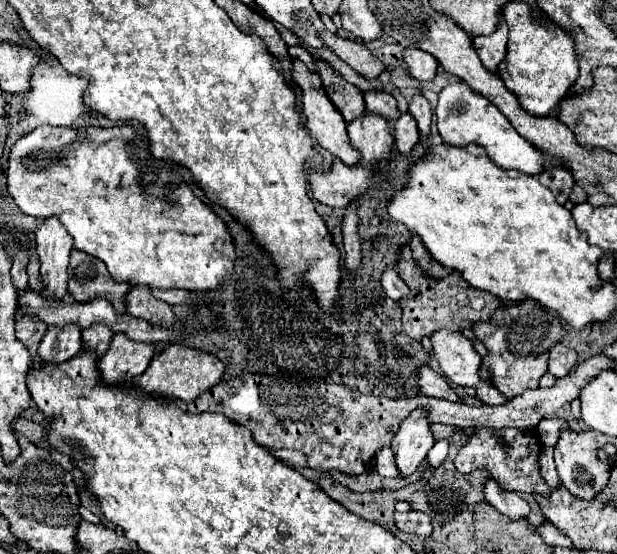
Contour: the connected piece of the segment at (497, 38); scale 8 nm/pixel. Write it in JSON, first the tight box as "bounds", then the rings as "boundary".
{"bounds":[472,16,508,72],"boundary":[[[500,16],[500,24],[498,30],[490,36],[480,36],[480,38],[472,38],[472,44],[484,64],[484,68],[488,68],[488,72],[496,72],[500,62],[506,56],[506,40],[508,40],[508,26],[506,20]]]}

